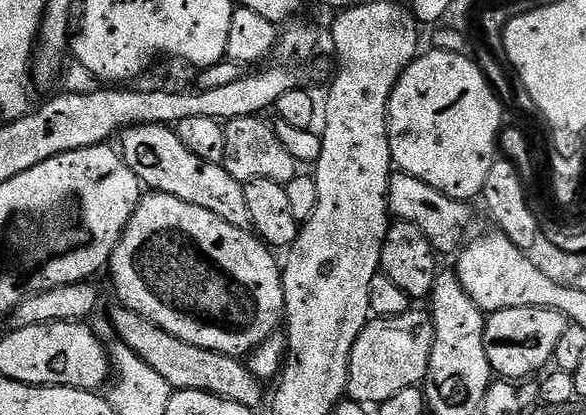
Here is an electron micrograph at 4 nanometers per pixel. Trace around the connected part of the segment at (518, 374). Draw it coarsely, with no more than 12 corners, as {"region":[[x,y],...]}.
{"region":[[544,307],[492,311],[485,357],[500,380],[554,360],[569,326]]}

